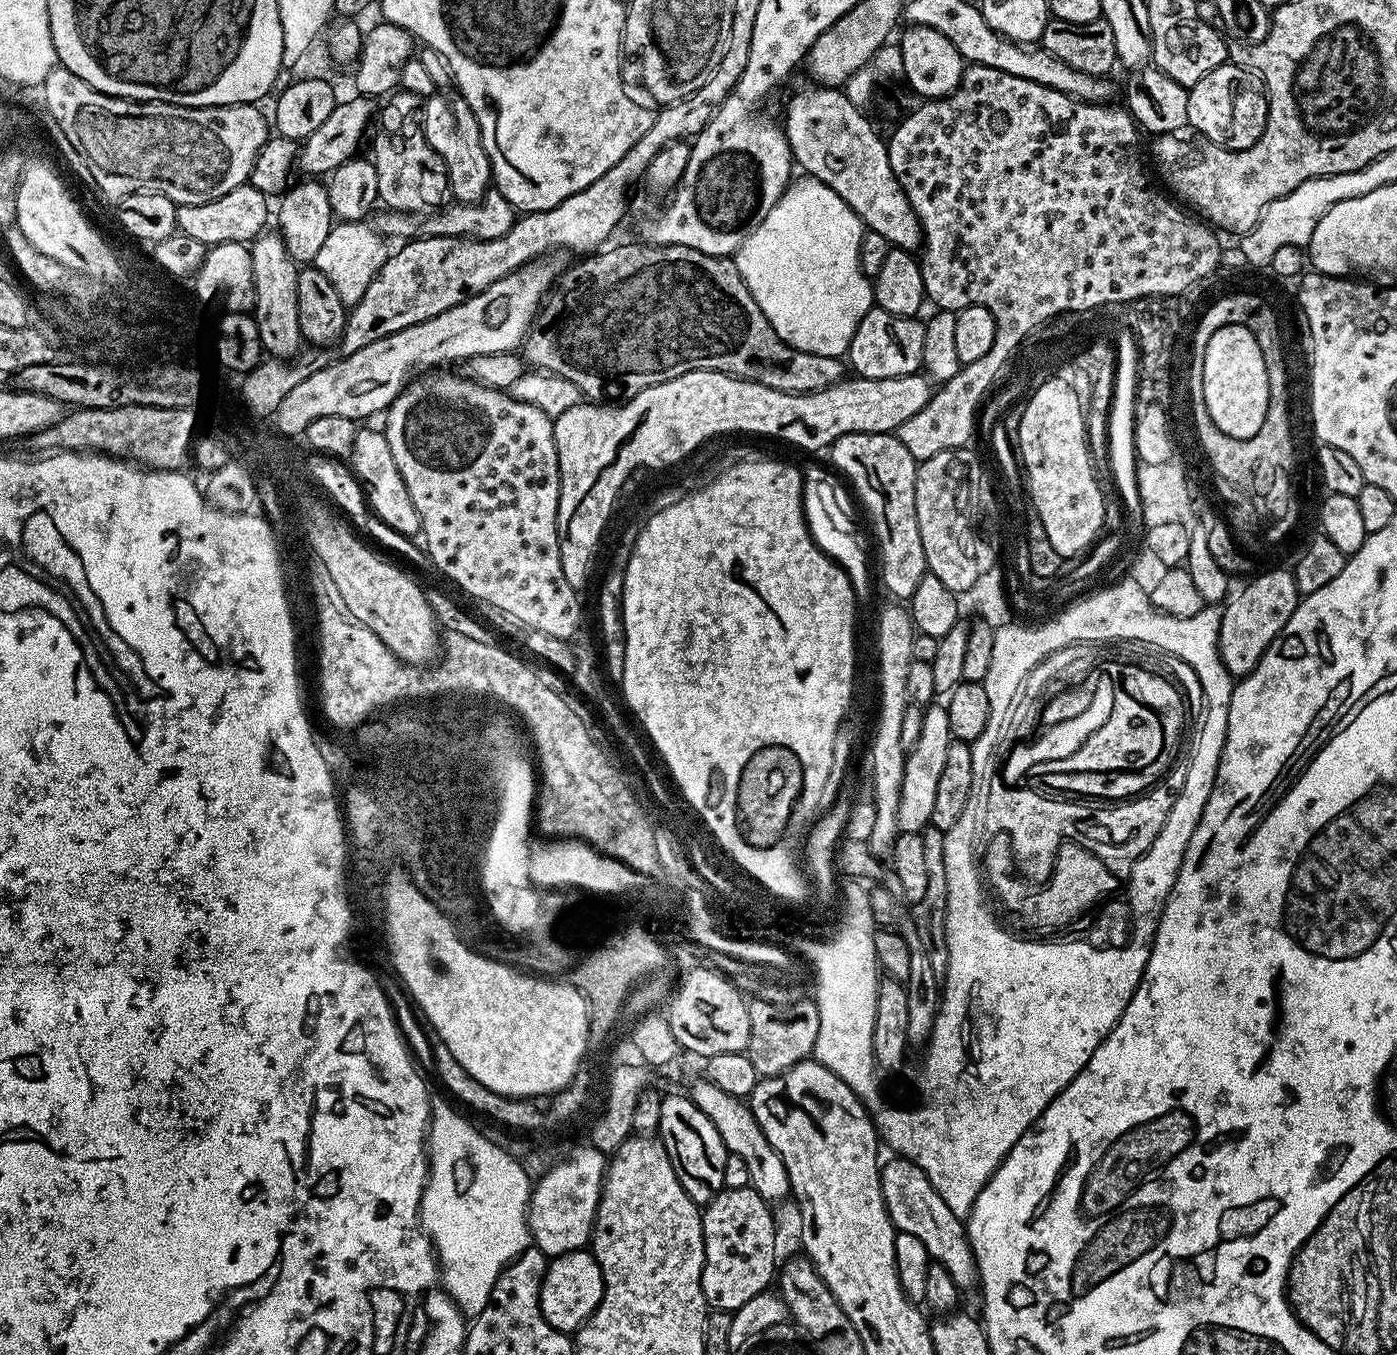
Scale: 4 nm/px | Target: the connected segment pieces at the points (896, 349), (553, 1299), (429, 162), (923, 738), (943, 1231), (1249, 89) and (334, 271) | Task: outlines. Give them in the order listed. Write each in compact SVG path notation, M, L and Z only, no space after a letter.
M872 307L858 322L854 338L846 353L847 363L856 376L866 378L898 378L915 376L922 368L922 338L924 324L910 316L890 314L886 310Z
M591 1251L563 1253L549 1259L546 1278L540 1291L540 1309L546 1322L550 1322L554 1330L575 1333L582 1325L588 1323L603 1296L602 1270Z
M400 90L389 95L386 103L388 105L378 112L380 125L372 140L373 154L371 153L378 174L379 203L393 212L424 214L439 209L445 203L444 195L447 197L450 192L448 171L430 142L426 142L423 123L417 116L422 108L421 97Z
M939 702L927 705L922 718L922 734L918 734L918 742L914 742L914 746L907 749L904 758L904 773L898 798L898 826L901 832L923 833L931 825L938 777L942 774L946 750L950 750L952 741L947 707Z
M892 1158L888 1165L885 1163L881 1167L880 1189L893 1228L897 1232L914 1234L914 1238L920 1239L922 1246L926 1246L929 1257L941 1264L950 1278L954 1278L961 1293L968 1294L971 1288L975 1289L978 1284L976 1259L968 1241L965 1221L956 1216L954 1210L946 1206L946 1202L942 1202L938 1190L930 1186L930 1178L926 1178L922 1169L911 1160Z
M1233 62L1219 64L1206 78L1188 89L1188 124L1201 132L1209 144L1231 152L1241 152L1262 138L1268 121L1268 93L1255 71L1247 72Z
M340 222L333 225L330 234L318 250L313 265L322 270L342 298L345 307L351 308L364 296L372 279L388 260L390 247L385 237L364 222Z

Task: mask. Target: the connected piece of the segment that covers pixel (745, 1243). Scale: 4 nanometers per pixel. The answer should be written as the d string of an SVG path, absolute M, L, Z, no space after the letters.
M750 1186L725 1188L703 1209L704 1269L700 1285L704 1291L704 1303L709 1309L733 1313L746 1306L750 1298L765 1291L773 1283L778 1272L776 1264L776 1224L772 1221L769 1201L763 1200Z

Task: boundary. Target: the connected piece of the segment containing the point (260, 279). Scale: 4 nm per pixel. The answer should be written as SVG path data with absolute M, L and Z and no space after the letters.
M276 230L261 232L255 240L251 241L250 251L256 287L254 319L258 326L261 349L272 358L295 357L302 348L296 294L297 261L293 260L284 244L284 237Z

